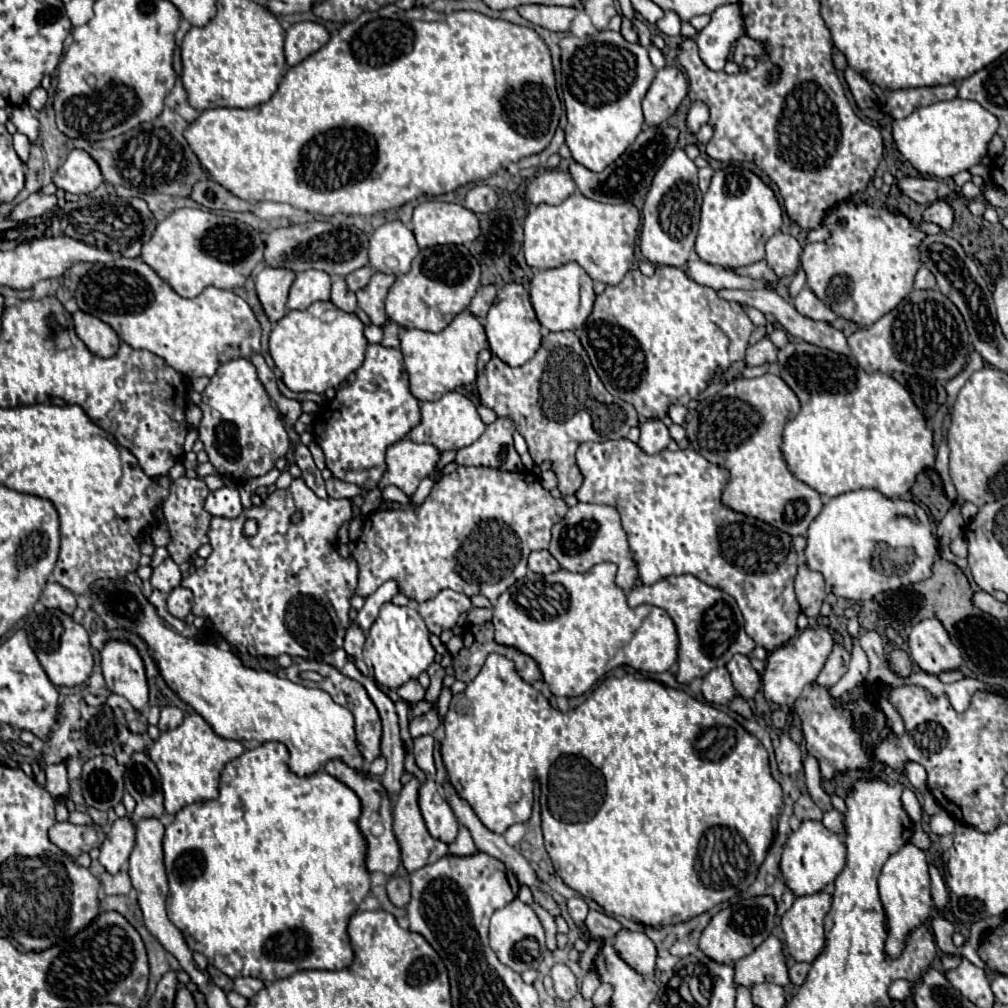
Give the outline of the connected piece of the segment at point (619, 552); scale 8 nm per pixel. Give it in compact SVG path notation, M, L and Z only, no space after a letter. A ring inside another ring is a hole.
M577 503L569 507L563 521L553 525L553 537L549 543L549 553L559 561L559 565L571 573L585 573L593 565L611 561L617 565L615 583L623 591L631 591L633 583L637 581L637 567L631 557L627 535L621 527L619 513L615 507L609 505L591 505L591 503Z

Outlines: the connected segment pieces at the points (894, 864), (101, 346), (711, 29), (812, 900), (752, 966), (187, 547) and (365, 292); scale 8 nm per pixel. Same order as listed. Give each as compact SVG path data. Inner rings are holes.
M905 843L897 853L893 853L887 863L881 869L879 875L879 895L887 913L887 925L889 925L889 939L885 943L885 953L889 957L897 957L905 945L907 933L925 923L931 911L931 881L927 871L927 855L917 845Z
M83 311L73 313L73 319L77 337L87 345L87 349L91 349L91 353L107 359L119 351L119 337L107 323Z
M739 3L717 7L711 13L709 25L703 31L699 31L695 39L703 63L713 71L721 71L729 59L733 43L743 33L745 33L745 25Z
M815 893L797 897L793 907L781 917L781 931L795 961L813 963L823 951L823 917L831 907L831 895Z
M769 935L751 955L735 963L737 985L753 987L765 981L771 981L777 985L789 985L789 973L781 953L781 943L775 935Z
M179 477L169 487L169 497L163 503L163 515L165 515L169 535L171 535L171 543L167 545L167 551L177 565L191 559L195 555L195 551L203 543L207 543L207 529L209 529L211 515L203 509L205 499L207 499L207 485L203 479Z
M375 273L371 277L371 281L367 283L367 287L357 291L357 305L367 313L367 317L371 319L373 325L385 325L387 315L385 315L385 307L383 301L387 297L389 287L393 285L395 275L385 275L385 273Z

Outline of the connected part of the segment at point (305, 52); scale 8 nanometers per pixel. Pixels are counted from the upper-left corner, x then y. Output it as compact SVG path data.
M313 21L295 23L285 35L285 59L289 67L299 65L311 53L319 51L329 41L329 33L323 25Z

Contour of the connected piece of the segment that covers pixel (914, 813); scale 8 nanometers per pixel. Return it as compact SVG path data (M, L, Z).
M905 789L905 791L903 791L903 797L901 797L901 803L903 803L903 809L907 811L907 815L909 815L915 823L919 823L921 815L923 815L923 809L921 809L921 803L919 803L919 799L917 799L917 793L915 793L913 789Z

